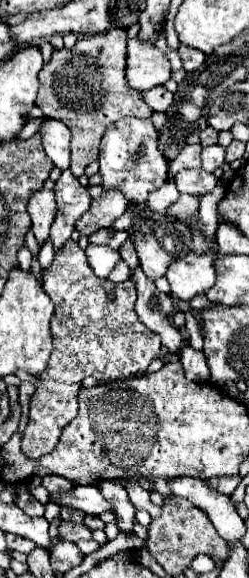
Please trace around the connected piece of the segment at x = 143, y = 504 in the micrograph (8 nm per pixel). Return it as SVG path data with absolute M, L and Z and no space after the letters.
M128 480L126 490L128 490L128 496L130 496L130 502L132 502L136 508L144 508L152 518L156 518L156 514L160 512L160 508L150 502L150 492L148 492L148 490L144 490L144 488L142 488L140 484L136 484L134 480Z

